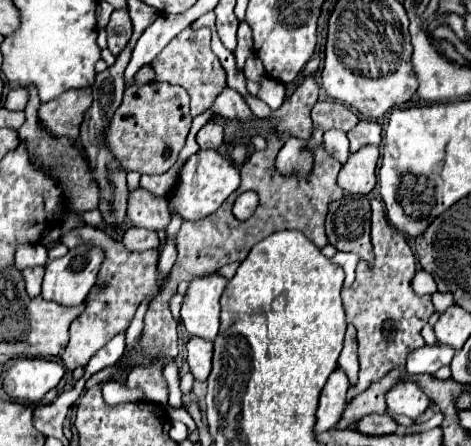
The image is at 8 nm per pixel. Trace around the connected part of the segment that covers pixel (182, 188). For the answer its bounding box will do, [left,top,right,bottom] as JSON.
[168,151,240,221]

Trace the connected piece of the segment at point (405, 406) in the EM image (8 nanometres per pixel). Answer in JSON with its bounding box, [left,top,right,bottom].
[386,381,428,419]

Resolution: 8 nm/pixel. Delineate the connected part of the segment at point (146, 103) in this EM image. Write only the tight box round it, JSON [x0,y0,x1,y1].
[104,81,192,175]

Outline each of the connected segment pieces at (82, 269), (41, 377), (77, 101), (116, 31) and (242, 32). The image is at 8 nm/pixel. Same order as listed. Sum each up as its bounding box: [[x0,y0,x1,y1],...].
[[42,245,104,307],[2,359,64,403],[38,89,92,145],[106,9,132,55],[235,21,253,70]]

